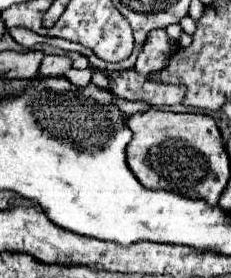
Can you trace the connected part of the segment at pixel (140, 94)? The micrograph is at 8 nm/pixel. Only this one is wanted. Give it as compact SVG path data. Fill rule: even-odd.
M134 70L126 72L112 72L108 74L110 90L132 102L146 102L150 106L166 106L166 104L180 104L184 88L182 86L168 86L168 84L154 84L148 76L142 76Z

